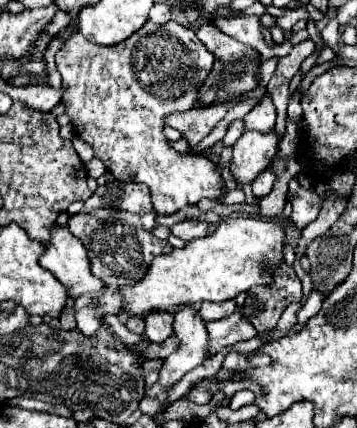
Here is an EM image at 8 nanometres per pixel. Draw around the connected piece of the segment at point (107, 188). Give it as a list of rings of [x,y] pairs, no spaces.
[[[113,181],[99,185],[97,191],[85,201],[85,209],[101,209],[101,207],[117,207],[121,211],[137,213],[147,231],[155,225],[155,209],[149,199],[147,185],[133,185],[131,181]]]

